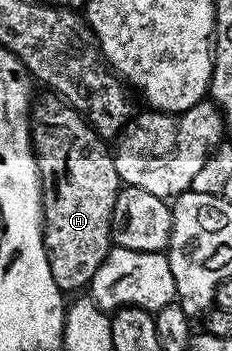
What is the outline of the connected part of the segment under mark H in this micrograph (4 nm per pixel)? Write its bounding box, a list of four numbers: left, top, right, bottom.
[30,95,120,291]

